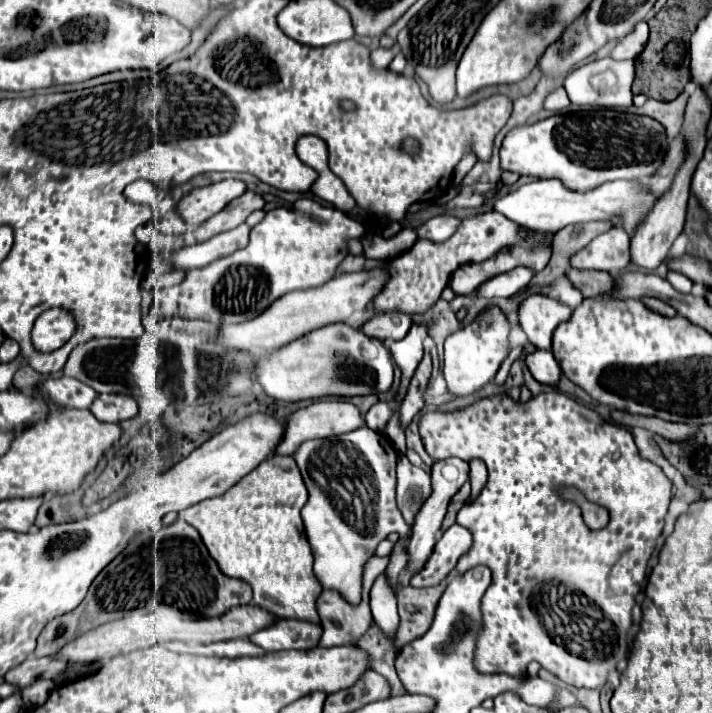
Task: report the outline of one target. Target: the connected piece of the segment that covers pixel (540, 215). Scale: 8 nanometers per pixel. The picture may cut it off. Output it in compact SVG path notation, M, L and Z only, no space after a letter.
M552 178L552 180L534 180L504 196L498 196L494 200L494 210L504 214L508 220L532 230L558 232L568 224L610 218L616 220L616 226L622 226L628 234L632 234L634 228L640 224L640 220L654 206L654 202L656 196L650 196L638 182L616 180L616 182L596 186L588 192L572 192L570 188L564 188L564 182Z

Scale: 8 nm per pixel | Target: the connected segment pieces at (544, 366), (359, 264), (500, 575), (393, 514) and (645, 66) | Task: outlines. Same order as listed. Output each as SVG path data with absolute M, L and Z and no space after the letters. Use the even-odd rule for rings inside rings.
M536 350L530 356L526 356L526 364L532 372L532 376L540 382L540 384L548 384L548 386L556 386L562 378L562 370L558 366L558 362L554 360L552 352L542 352Z
M348 254L342 262L340 262L340 266L338 266L338 272L342 274L342 272L358 272L358 270L362 270L364 268L364 256L352 256L352 254Z
M556 390L554 392L542 392L534 398L530 398L530 402L526 402L526 404L514 402L508 396L502 396L502 398L492 396L492 398L484 398L484 400L476 402L474 406L468 406L466 410L458 410L458 412L450 412L450 414L428 412L420 418L420 436L422 436L422 442L426 446L426 452L434 460L442 460L442 458L450 458L450 456L458 456L462 460L482 458L486 468L488 468L488 482L484 484L482 492L478 494L478 498L474 498L472 502L462 506L458 516L456 516L458 522L464 528L468 528L472 532L472 538L474 538L472 548L458 560L456 572L460 574L462 570L468 570L476 564L486 564L492 570L492 584L482 598L482 630L480 630L480 634L476 634L474 668L480 670L482 674L504 672L504 674L510 674L510 676L522 676L526 672L526 666L532 660L536 660L540 666L544 666L546 670L550 670L562 682L566 682L570 686L582 686L582 688L604 686L606 680L608 680L608 672L614 670L618 666L618 662L628 656L626 634L632 626L632 608L636 604L636 596L640 592L640 586L646 578L646 568L648 568L648 560L654 554L656 538L662 534L662 528L664 528L664 516L668 512L668 504L670 504L670 498L672 498L672 482L664 476L664 472L656 464L652 464L650 460L644 460L638 454L634 438L626 428L604 422L594 410L574 402L570 396L560 394ZM564 486L574 486L576 490L580 490L586 496L586 500L608 508L608 512L610 512L608 526L602 528L600 532L588 530L588 526L582 520L580 506L576 506L576 502L560 496L558 490L562 490Z
M360 426L354 432L330 436L328 440L304 442L294 454L294 460L310 492L302 508L302 520L314 552L314 574L324 588L338 590L348 602L358 604L362 568L374 556L378 542L390 532L406 536L410 530L394 500L398 452L382 432Z
M658 12L650 22L650 38L642 54L636 58L636 80L632 84L634 94L646 94L656 100L674 100L684 86L692 80L690 76L690 54L688 36L692 30L664 30L664 14Z

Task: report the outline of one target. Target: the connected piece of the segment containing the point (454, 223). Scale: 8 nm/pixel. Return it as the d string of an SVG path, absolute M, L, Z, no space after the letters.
M434 216L434 218L426 220L424 224L420 224L416 228L416 234L420 240L444 242L454 234L454 230L458 228L458 222L460 220L454 216Z

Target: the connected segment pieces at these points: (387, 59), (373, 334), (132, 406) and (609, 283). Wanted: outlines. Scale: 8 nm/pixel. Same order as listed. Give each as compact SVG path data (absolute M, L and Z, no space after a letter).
M378 48L372 52L372 66L374 68L388 68L388 64L392 62L394 58L394 50L384 50L384 48Z
M386 312L386 314L376 314L372 320L368 320L362 326L362 332L370 338L378 340L400 340L406 336L406 332L412 326L412 316L402 314L402 312Z
M100 394L90 406L90 410L100 422L122 422L138 414L138 404L132 396Z
M568 270L566 276L584 294L584 298L602 298L602 296L608 296L616 288L616 280L608 272Z

